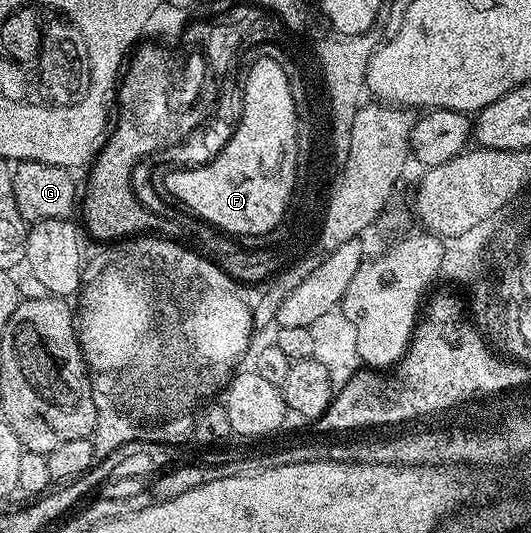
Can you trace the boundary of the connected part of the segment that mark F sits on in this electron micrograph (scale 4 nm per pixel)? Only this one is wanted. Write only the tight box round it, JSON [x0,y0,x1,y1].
[161,62,295,237]

